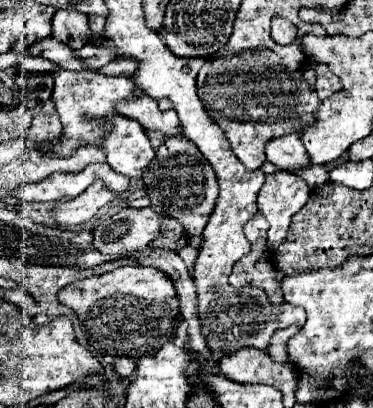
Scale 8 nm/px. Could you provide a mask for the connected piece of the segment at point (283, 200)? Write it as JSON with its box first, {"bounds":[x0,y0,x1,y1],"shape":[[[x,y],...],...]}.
{"bounds":[258,170,310,250],"shape":[[[278,170],[266,178],[258,194],[258,212],[270,222],[268,246],[276,250],[286,238],[290,218],[306,204],[310,186],[306,180],[288,170]]]}

